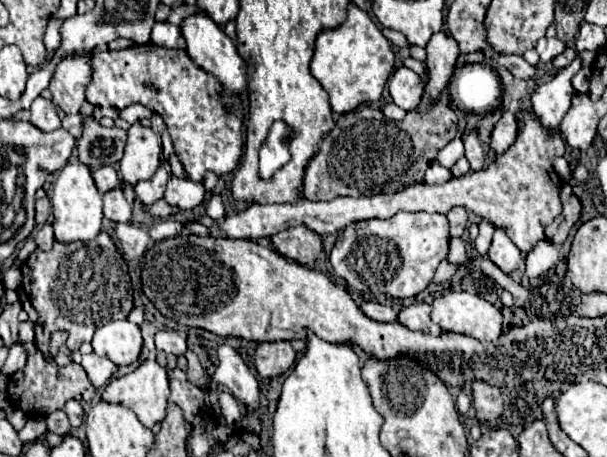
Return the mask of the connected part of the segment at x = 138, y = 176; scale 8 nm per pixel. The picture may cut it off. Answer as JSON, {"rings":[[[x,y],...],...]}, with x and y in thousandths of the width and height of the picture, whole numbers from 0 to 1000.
{"rings":[[[229,265],[209,282],[209,313],[196,370],[203,392],[226,400],[249,392],[265,352],[265,304],[249,278],[236,278]]]}

